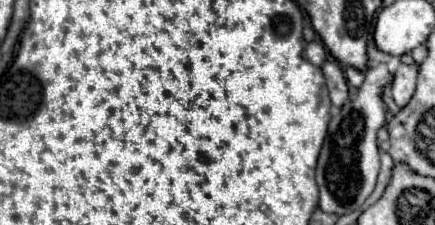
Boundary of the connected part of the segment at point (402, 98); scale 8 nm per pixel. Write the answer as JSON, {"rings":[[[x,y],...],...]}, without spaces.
{"rings":[[[401,64],[391,82],[391,94],[397,106],[405,106],[411,100],[415,92],[415,80],[417,80],[417,66]]]}

